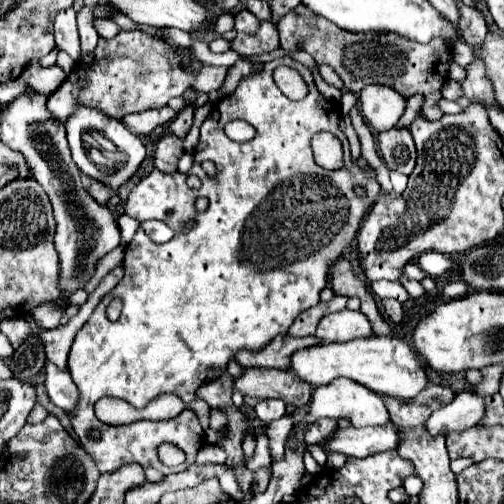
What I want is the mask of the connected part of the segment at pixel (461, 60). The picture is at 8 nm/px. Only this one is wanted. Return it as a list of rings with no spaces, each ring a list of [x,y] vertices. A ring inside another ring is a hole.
[[[457,41],[455,43],[456,46],[453,47],[453,59],[460,65],[460,66],[467,66],[473,61],[472,51],[466,43],[463,41]]]

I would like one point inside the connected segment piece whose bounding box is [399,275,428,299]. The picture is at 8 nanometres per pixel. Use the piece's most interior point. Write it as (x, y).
(415, 290)

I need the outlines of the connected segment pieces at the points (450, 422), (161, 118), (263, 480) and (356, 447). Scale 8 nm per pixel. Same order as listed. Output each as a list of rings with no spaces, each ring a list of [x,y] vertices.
[[[460,392],[450,404],[430,414],[430,418],[426,420],[426,430],[430,432],[430,436],[462,432],[466,428],[476,426],[482,416],[484,416],[484,398],[472,392]]]
[[[170,106],[158,108],[158,110],[146,110],[146,112],[136,112],[130,116],[124,116],[122,122],[134,132],[134,134],[148,134],[156,126],[162,126],[178,116],[178,110],[172,110]]]
[[[270,468],[258,470],[258,472],[254,474],[254,492],[266,492],[268,482],[270,482]]]
[[[394,422],[382,428],[338,428],[324,446],[326,452],[342,452],[354,458],[366,458],[376,452],[398,448],[398,428]]]

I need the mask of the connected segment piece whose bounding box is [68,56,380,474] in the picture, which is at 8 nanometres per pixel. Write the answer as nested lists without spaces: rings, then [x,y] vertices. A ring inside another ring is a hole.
[[[282,56],[282,58],[278,58],[278,60],[266,62],[264,68],[262,68],[260,72],[252,72],[250,76],[242,78],[240,84],[238,84],[238,88],[236,88],[232,94],[220,98],[220,102],[216,102],[216,104],[212,106],[210,116],[204,120],[204,124],[202,124],[202,128],[200,128],[202,134],[200,134],[200,142],[198,142],[198,146],[196,146],[196,150],[194,150],[194,164],[192,164],[192,168],[188,170],[188,174],[196,174],[196,176],[202,180],[202,186],[200,186],[198,190],[190,190],[190,188],[186,186],[188,174],[180,174],[180,172],[164,174],[164,172],[160,172],[160,170],[152,170],[152,172],[150,172],[146,178],[142,178],[142,180],[136,184],[136,188],[130,192],[128,200],[126,200],[126,206],[124,206],[124,208],[126,208],[126,214],[128,214],[130,218],[134,218],[136,222],[146,222],[146,220],[162,220],[162,222],[166,222],[166,224],[174,230],[174,238],[168,240],[168,242],[164,242],[164,244],[156,244],[156,242],[152,242],[152,240],[148,238],[148,234],[146,234],[142,228],[136,230],[132,242],[126,246],[124,278],[120,280],[120,284],[118,284],[110,294],[106,294],[106,296],[100,300],[100,304],[96,306],[96,310],[92,312],[92,316],[88,318],[88,322],[78,330],[78,334],[76,334],[76,338],[74,338],[74,344],[72,344],[72,350],[70,350],[70,356],[68,356],[68,372],[70,372],[74,384],[76,384],[78,392],[80,392],[80,400],[78,400],[78,404],[76,404],[76,408],[74,408],[72,416],[70,416],[70,422],[72,422],[72,428],[74,428],[76,436],[80,438],[82,448],[94,458],[94,462],[96,462],[96,466],[98,466],[98,470],[100,470],[102,474],[104,474],[104,472],[116,472],[120,466],[132,464],[132,462],[138,462],[138,464],[144,466],[144,468],[146,468],[146,466],[158,468],[158,470],[164,472],[164,474],[182,472],[182,470],[186,470],[186,468],[196,460],[196,454],[198,454],[200,446],[204,444],[204,430],[202,430],[202,426],[200,426],[196,414],[194,414],[190,408],[182,410],[182,412],[180,412],[176,418],[172,418],[172,420],[160,420],[160,422],[136,420],[136,422],[124,424],[124,426],[108,426],[108,424],[102,424],[102,422],[96,418],[96,414],[94,414],[94,404],[96,404],[100,398],[104,398],[104,396],[122,398],[122,400],[126,400],[128,404],[132,404],[134,408],[146,408],[148,402],[150,402],[152,398],[156,398],[156,396],[160,396],[160,394],[164,394],[164,392],[174,392],[174,394],[178,394],[178,396],[188,404],[188,402],[192,402],[192,400],[196,400],[196,390],[198,390],[200,384],[204,384],[204,382],[208,380],[208,372],[210,372],[210,370],[216,370],[216,374],[220,376],[222,372],[226,372],[228,362],[234,360],[234,356],[236,356],[238,350],[260,350],[260,348],[264,348],[264,346],[268,344],[268,340],[274,340],[274,336],[286,334],[286,332],[288,332],[288,328],[292,326],[292,322],[294,322],[294,318],[298,316],[298,312],[304,312],[304,310],[308,310],[310,306],[314,306],[314,304],[320,302],[320,292],[322,292],[322,290],[326,288],[326,284],[328,284],[328,272],[330,272],[330,264],[328,264],[328,262],[334,264],[334,262],[340,258],[342,250],[344,250],[346,246],[350,246],[350,242],[354,240],[354,236],[356,236],[356,232],[358,232],[358,228],[360,228],[360,222],[364,220],[366,212],[370,210],[370,206],[376,202],[376,196],[380,194],[380,184],[376,182],[376,172],[372,170],[372,174],[368,176],[366,172],[362,172],[362,168],[358,166],[358,162],[352,164],[348,140],[346,140],[346,136],[340,132],[338,120],[340,120],[340,108],[338,108],[338,104],[336,104],[336,102],[330,102],[330,100],[326,100],[326,98],[320,96],[320,92],[318,92],[316,86],[314,86],[312,72],[310,72],[308,68],[304,68],[300,62],[296,62],[294,58]],[[280,64],[290,66],[290,68],[294,68],[294,70],[300,72],[300,76],[304,78],[304,82],[308,84],[308,94],[306,94],[306,98],[294,102],[294,100],[286,98],[286,96],[280,92],[280,88],[276,86],[276,82],[274,82],[274,78],[272,78],[272,72],[274,72]],[[230,120],[246,120],[250,126],[254,126],[254,130],[256,130],[254,140],[244,142],[244,144],[232,142],[232,140],[224,134],[224,124],[230,122]],[[316,132],[332,132],[332,134],[336,134],[336,138],[342,142],[342,146],[344,146],[344,166],[342,166],[340,170],[324,170],[324,168],[320,168],[320,166],[314,162],[312,148],[310,148],[310,140],[312,140],[312,136],[314,136]],[[204,160],[212,160],[212,162],[216,164],[216,170],[218,170],[218,172],[216,172],[214,178],[210,178],[210,176],[204,174],[204,170],[202,170],[202,166],[200,166],[200,162],[204,162]],[[356,186],[362,186],[362,188],[366,190],[366,198],[360,198],[360,196],[354,192]],[[198,198],[208,198],[208,210],[206,210],[206,212],[198,212],[198,210],[196,210],[196,200],[198,200]],[[190,218],[196,220],[196,226],[194,226],[190,232],[182,232],[186,220],[190,220]],[[114,298],[122,298],[124,308],[122,308],[120,318],[118,318],[116,322],[110,322],[110,320],[106,318],[106,306],[108,306]],[[90,428],[100,430],[102,438],[100,438],[100,440],[90,440],[90,438],[88,438],[88,430],[90,430]],[[162,442],[170,442],[170,444],[178,446],[178,448],[186,454],[186,460],[184,460],[182,466],[178,466],[178,468],[162,466],[162,462],[160,462],[160,458],[158,458],[158,446],[160,446]]]

